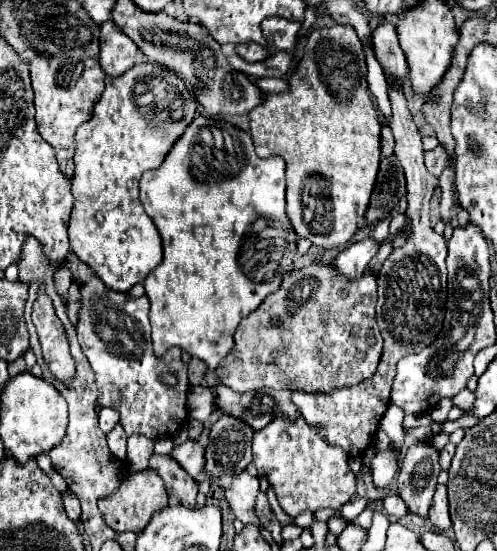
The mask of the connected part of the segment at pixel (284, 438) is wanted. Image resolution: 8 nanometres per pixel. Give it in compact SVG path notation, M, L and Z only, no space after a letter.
M286 417L272 419L264 429L254 433L252 451L254 467L268 479L280 507L290 517L322 507L338 509L356 493L356 475L348 467L348 455L340 447L330 447L304 417L294 421L286 421Z

